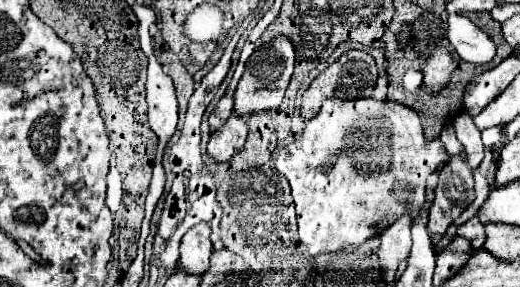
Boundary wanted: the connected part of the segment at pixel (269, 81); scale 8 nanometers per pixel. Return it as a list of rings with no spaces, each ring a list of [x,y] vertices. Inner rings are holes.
[[[277,37],[277,39],[273,39],[271,45],[263,45],[259,51],[255,51],[249,57],[249,61],[245,65],[245,73],[235,89],[233,113],[237,117],[249,117],[253,113],[277,109],[281,105],[285,89],[289,85],[289,79],[293,73],[293,63],[295,63],[295,51],[293,51],[293,45],[287,37]],[[285,69],[289,69],[289,71],[285,71]]]

